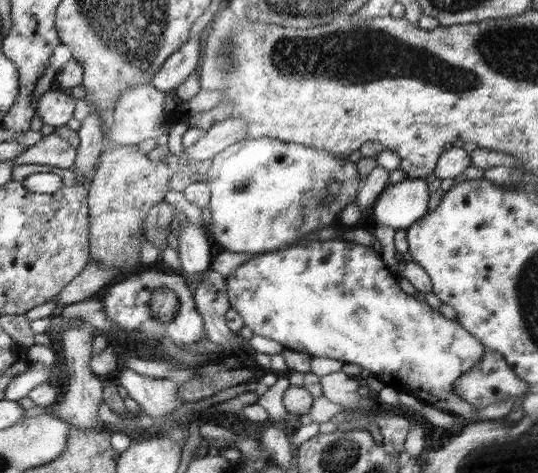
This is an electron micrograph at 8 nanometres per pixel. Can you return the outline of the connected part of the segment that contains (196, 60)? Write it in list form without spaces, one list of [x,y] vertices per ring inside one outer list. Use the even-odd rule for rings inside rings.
[[[199,39],[185,43],[162,64],[153,75],[152,86],[159,91],[173,91],[198,70],[200,63]]]

